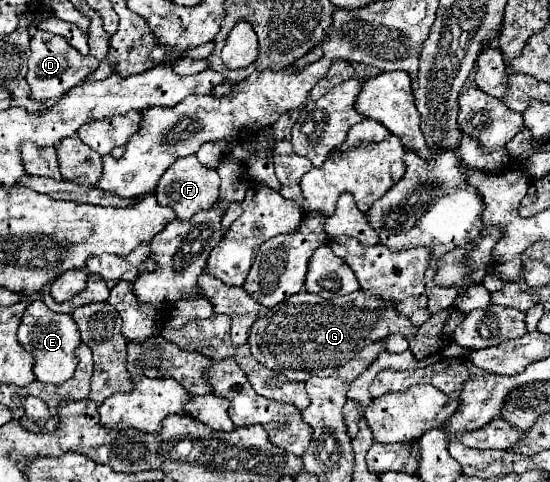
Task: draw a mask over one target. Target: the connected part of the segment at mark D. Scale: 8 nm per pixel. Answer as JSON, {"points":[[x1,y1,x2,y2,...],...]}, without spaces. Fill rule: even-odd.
{"points":[[37,31,31,37,31,55,27,61,27,83,31,87,29,99,33,101,47,101,47,99,59,99,65,91,69,91,75,85,81,85,99,65,99,59,95,57,83,57,75,47,67,43,61,35,51,35,47,31]]}

